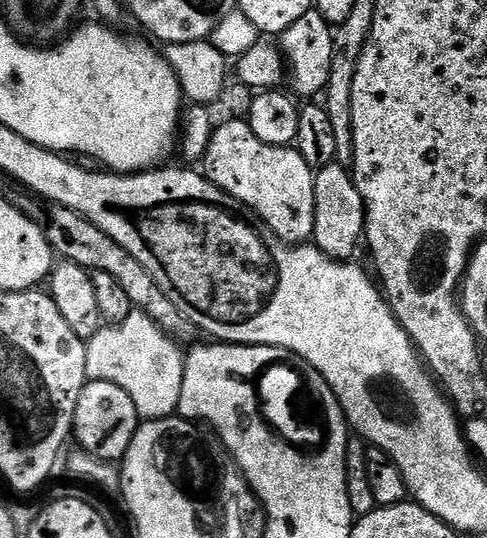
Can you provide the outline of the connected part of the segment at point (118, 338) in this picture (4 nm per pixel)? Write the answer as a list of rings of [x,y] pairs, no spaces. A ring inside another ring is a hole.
[[[133,309],[122,323],[103,326],[87,342],[87,380],[120,385],[120,389],[132,397],[132,405],[136,405],[143,420],[169,419],[178,409],[184,362],[183,352],[178,352],[173,341],[175,342],[152,317]]]

